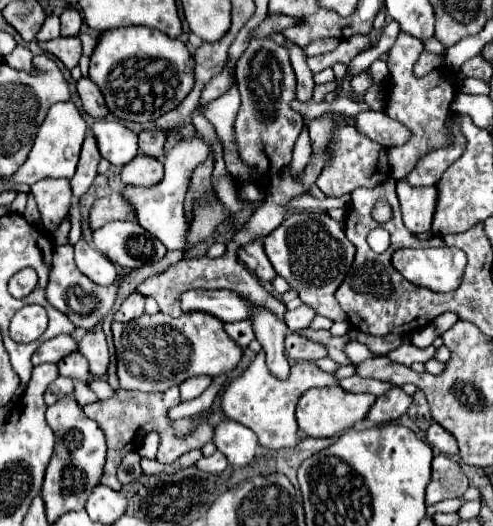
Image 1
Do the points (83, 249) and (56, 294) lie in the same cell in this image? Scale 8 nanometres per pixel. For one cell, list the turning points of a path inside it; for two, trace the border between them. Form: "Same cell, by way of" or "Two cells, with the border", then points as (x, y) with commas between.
Two cells, with the border (74, 247), (74, 258), (79, 271), (89, 277), (93, 283), (108, 287), (119, 277)

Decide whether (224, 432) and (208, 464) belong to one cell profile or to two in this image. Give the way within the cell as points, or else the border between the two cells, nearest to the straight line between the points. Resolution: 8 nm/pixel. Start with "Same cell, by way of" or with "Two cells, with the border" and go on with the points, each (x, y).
Two cells, with the border (218, 450), (221, 451), (221, 453), (225, 455), (225, 457), (227, 457), (230, 463), (230, 467)

